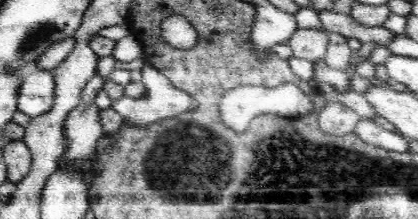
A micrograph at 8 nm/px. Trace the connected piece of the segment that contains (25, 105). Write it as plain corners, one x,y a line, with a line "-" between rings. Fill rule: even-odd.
30,66
17,94
17,110
36,117
50,111
55,100
56,82
52,70

